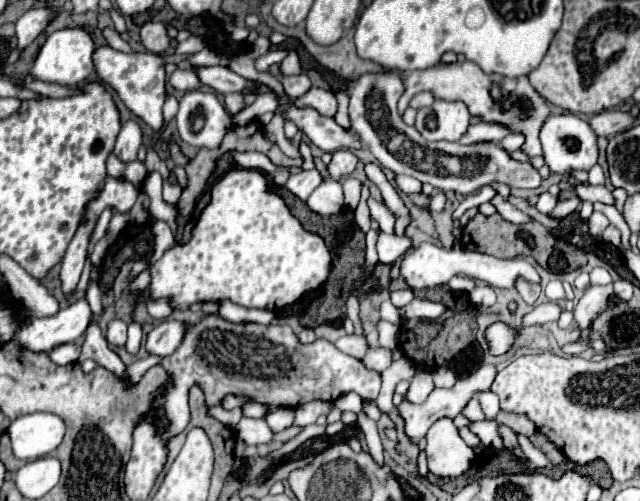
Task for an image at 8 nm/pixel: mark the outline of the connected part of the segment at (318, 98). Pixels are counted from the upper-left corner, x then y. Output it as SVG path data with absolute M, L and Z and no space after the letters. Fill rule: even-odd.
M311 88L305 96L295 100L297 106L311 106L323 116L335 116L337 114L337 98L333 92L327 92L323 88Z

